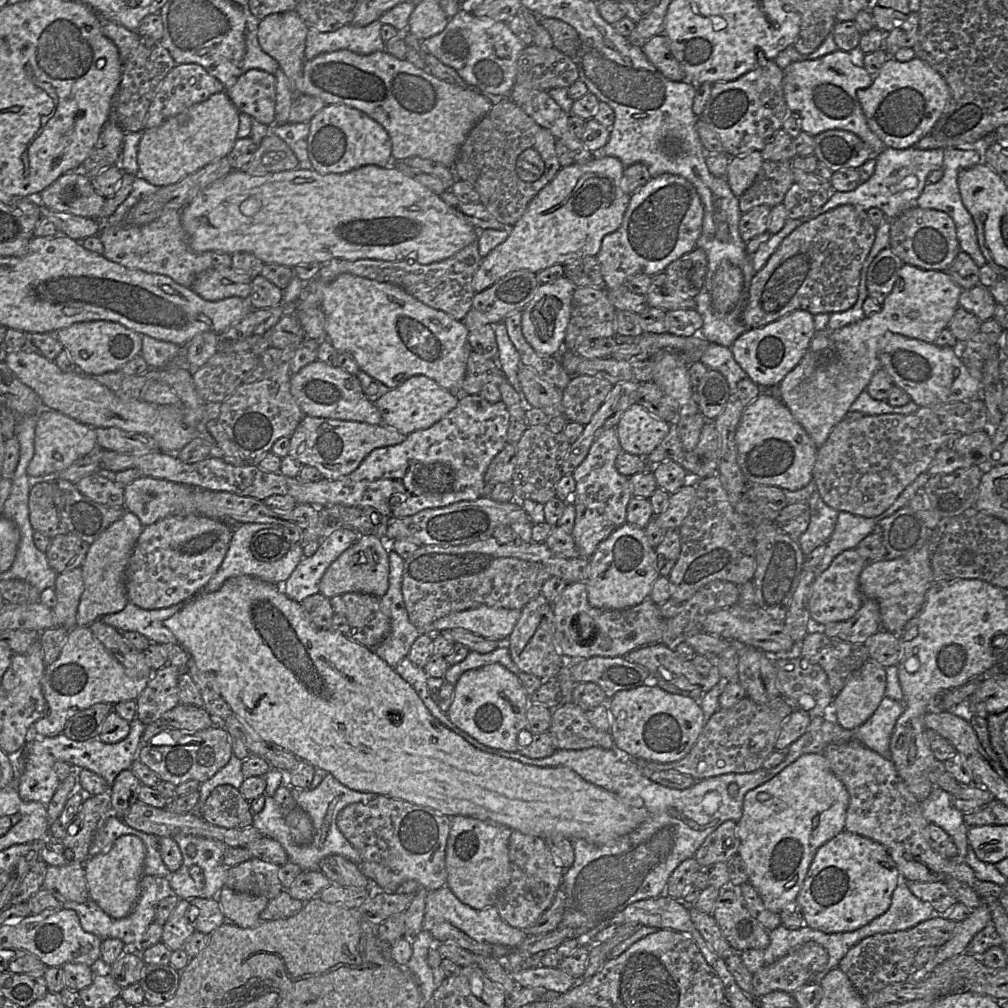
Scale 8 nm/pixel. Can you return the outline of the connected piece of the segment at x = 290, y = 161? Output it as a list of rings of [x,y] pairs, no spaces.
[[[268,133],[258,145],[251,160],[240,171],[253,176],[289,171],[299,162],[291,148],[278,136]]]

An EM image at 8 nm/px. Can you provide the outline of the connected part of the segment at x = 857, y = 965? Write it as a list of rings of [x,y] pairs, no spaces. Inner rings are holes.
[[[934,910],[931,918],[912,928],[864,938],[849,949],[839,962],[839,967],[863,997],[889,984],[905,982],[914,971],[913,961],[917,951],[925,946],[944,945],[952,937],[958,923]]]

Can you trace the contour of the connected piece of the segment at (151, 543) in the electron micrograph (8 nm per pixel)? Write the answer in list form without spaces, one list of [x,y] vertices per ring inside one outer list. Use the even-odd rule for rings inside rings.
[[[202,514],[168,516],[145,526],[125,573],[129,601],[153,610],[184,604],[197,595],[219,569],[229,549],[233,527]]]

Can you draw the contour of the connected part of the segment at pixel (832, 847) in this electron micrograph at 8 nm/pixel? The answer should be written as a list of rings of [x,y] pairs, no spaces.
[[[843,830],[816,851],[796,902],[806,926],[825,933],[852,932],[888,910],[901,879],[883,845]]]

